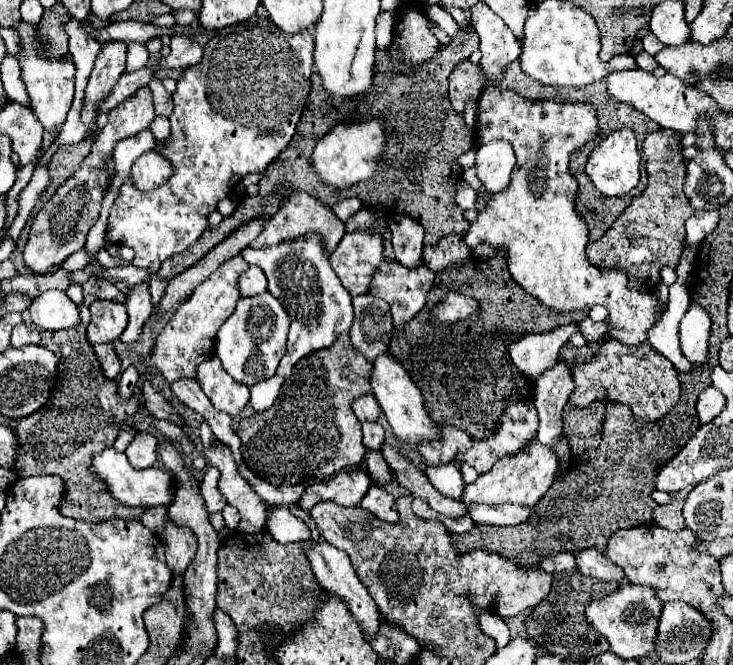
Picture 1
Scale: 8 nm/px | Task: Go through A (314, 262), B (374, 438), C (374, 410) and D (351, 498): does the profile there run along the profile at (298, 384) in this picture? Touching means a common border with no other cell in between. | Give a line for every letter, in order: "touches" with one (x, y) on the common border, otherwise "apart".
A: touches (293, 367)
B: touches (362, 436)
C: touches (353, 403)
D: touches (332, 475)

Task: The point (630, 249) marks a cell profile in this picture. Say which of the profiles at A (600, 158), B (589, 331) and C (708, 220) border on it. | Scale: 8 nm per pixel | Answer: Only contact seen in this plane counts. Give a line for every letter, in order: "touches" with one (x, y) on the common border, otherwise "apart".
A: touches (641, 152)
B: apart
C: touches (685, 231)

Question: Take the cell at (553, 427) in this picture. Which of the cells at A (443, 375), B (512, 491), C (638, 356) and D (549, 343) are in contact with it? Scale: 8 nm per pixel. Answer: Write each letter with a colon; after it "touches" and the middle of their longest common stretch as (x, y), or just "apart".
A: touches (532, 392)
B: touches (543, 444)
C: touches (573, 389)
D: touches (545, 371)

